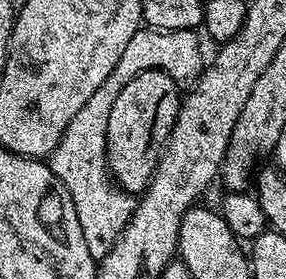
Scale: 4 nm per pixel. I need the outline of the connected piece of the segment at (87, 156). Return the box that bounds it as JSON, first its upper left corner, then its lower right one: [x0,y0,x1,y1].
[49,26,205,262]

